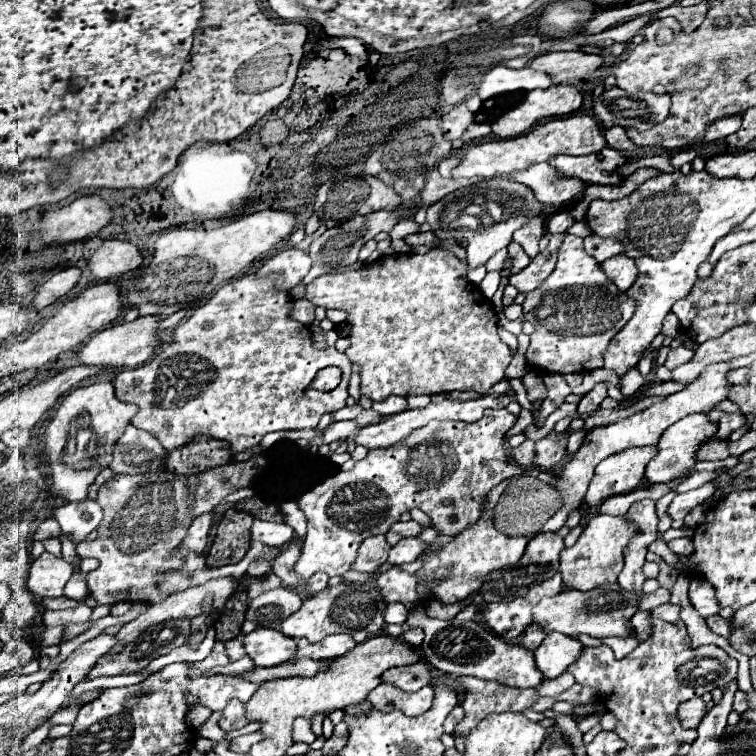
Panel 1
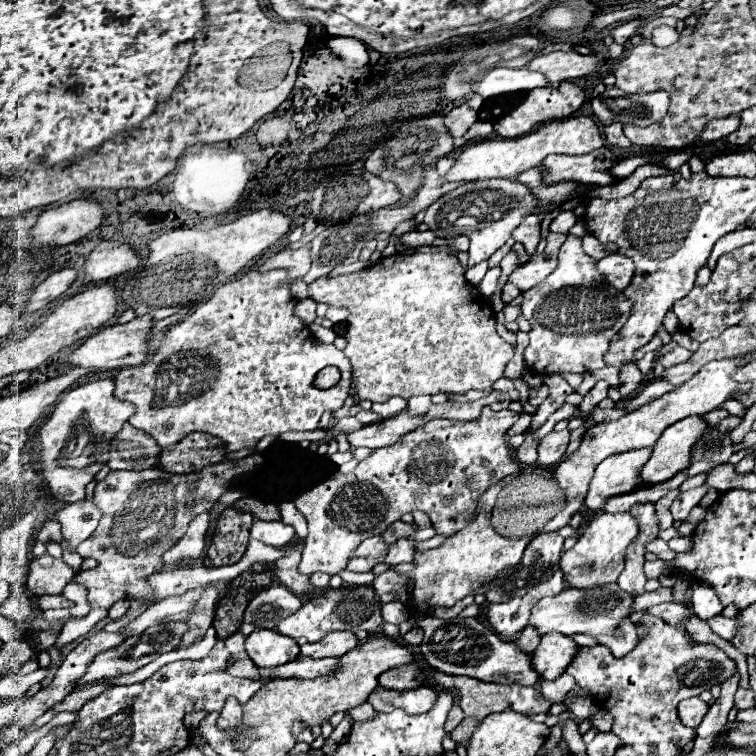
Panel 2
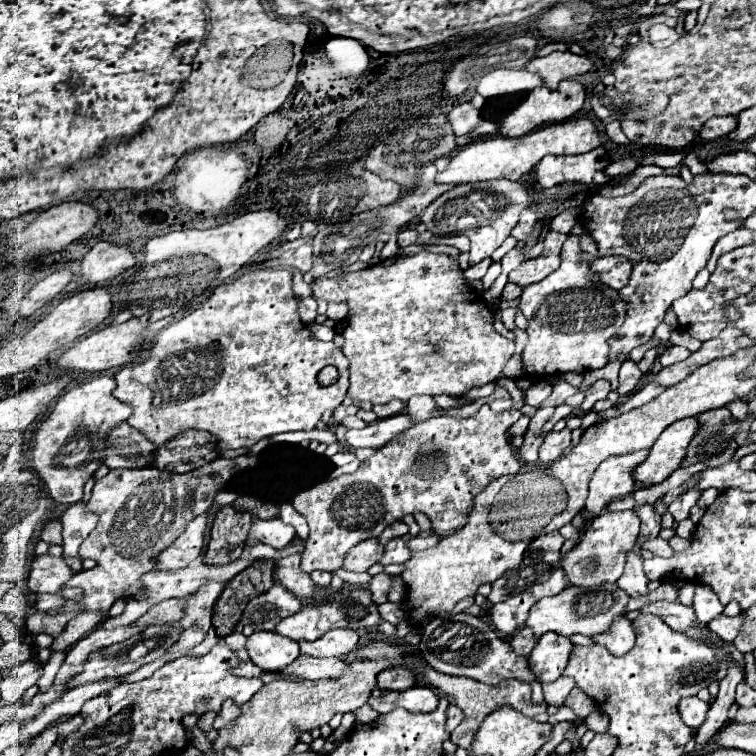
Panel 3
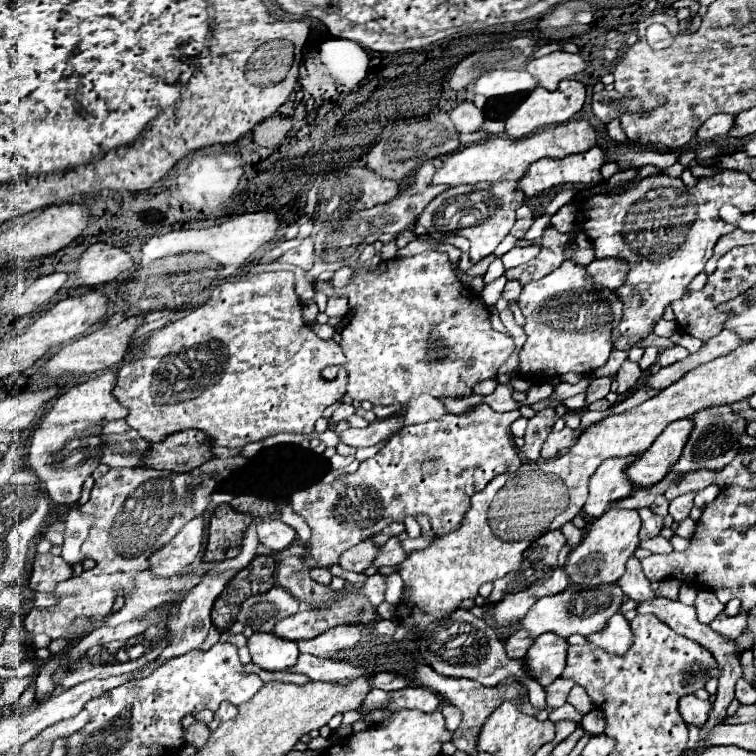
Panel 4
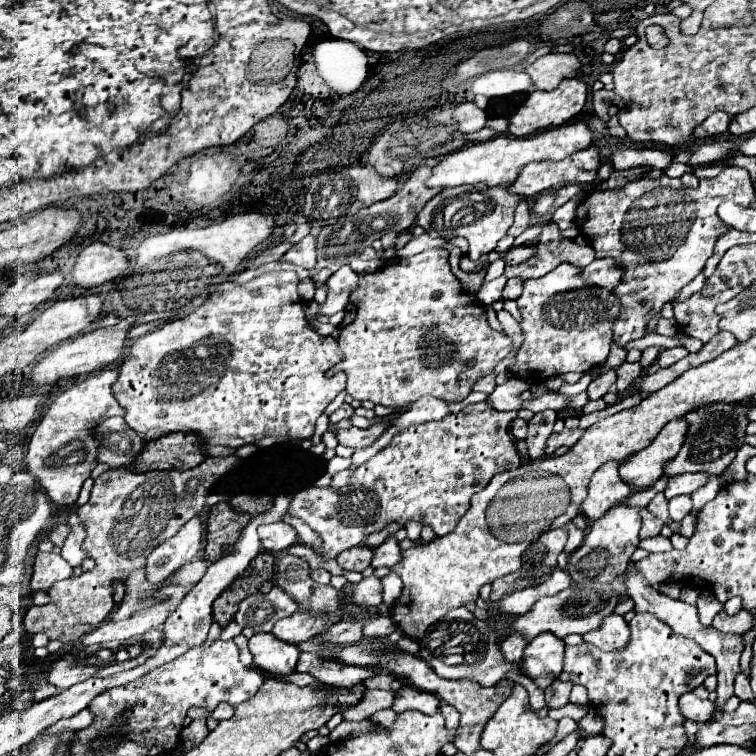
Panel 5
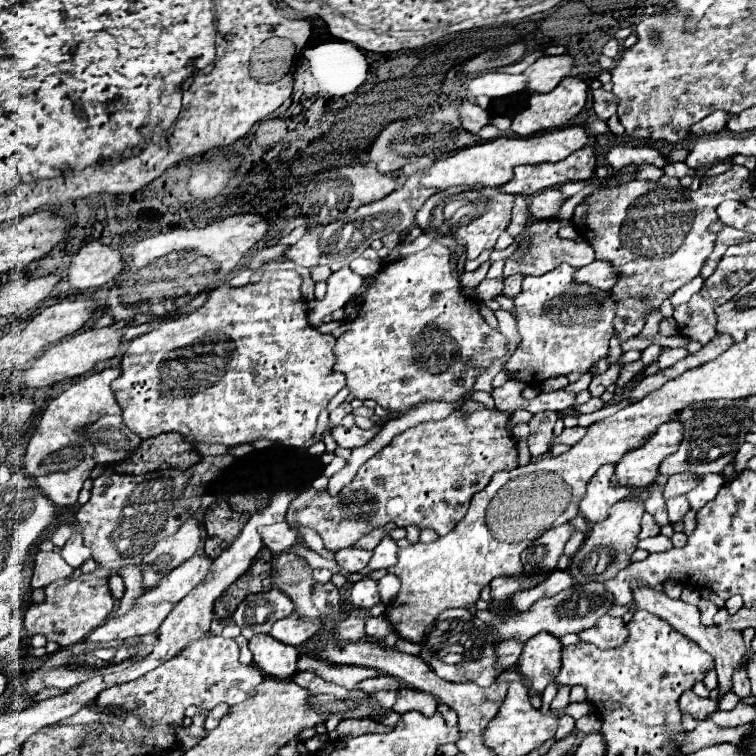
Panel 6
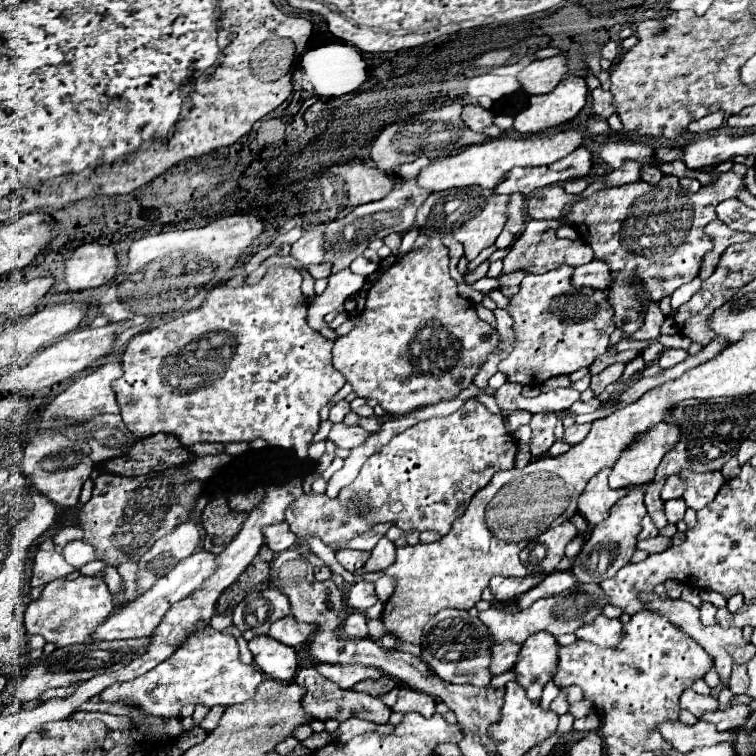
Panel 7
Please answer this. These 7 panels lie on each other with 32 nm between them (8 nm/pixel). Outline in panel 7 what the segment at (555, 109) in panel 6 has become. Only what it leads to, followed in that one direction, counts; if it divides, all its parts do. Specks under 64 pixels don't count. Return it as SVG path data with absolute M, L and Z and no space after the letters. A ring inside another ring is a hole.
M568 76L552 92L530 96L530 104L514 118L514 130L520 134L536 134L566 124L586 104L588 86L584 78Z

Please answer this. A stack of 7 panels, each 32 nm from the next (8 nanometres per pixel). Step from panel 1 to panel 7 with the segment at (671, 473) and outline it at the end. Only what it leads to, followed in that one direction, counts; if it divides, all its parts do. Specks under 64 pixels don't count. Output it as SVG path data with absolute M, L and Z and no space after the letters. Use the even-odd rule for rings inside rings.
M658 424L644 432L630 448L624 450L610 474L610 488L644 486L654 480L660 460L676 448L680 440L678 424Z

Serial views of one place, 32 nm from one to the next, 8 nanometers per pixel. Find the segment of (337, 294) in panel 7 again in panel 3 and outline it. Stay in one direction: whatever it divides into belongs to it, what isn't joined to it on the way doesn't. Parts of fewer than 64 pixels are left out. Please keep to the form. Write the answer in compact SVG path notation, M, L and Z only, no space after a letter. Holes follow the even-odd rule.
M328 304L328 309L326 311L326 316L330 320L344 320L346 316L349 315L349 309L346 304Z

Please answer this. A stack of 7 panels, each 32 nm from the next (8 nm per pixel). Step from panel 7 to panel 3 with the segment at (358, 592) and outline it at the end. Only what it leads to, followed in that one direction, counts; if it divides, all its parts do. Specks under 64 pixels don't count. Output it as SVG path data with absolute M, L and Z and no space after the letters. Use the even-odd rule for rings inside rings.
M382 572L382 574L378 574L378 576L374 576L374 578L370 580L370 584L368 584L366 588L372 592L372 600L374 600L376 604L382 604L382 602L388 600L388 592L390 592L390 586L392 586L392 580L394 580L394 578L396 578L394 574Z

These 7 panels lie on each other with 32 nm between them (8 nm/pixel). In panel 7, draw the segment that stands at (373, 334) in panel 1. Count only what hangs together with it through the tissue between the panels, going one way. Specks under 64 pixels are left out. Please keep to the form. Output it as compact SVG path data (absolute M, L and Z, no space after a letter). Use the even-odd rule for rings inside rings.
M432 238L422 250L402 256L384 270L366 292L366 308L356 318L354 328L334 342L334 368L344 374L348 384L352 384L356 396L376 398L392 416L404 416L420 406L456 398L472 384L478 368L488 360L488 356L498 352L500 334L478 318L474 302L458 294L458 284L448 272L448 260L448 248L440 238Z

